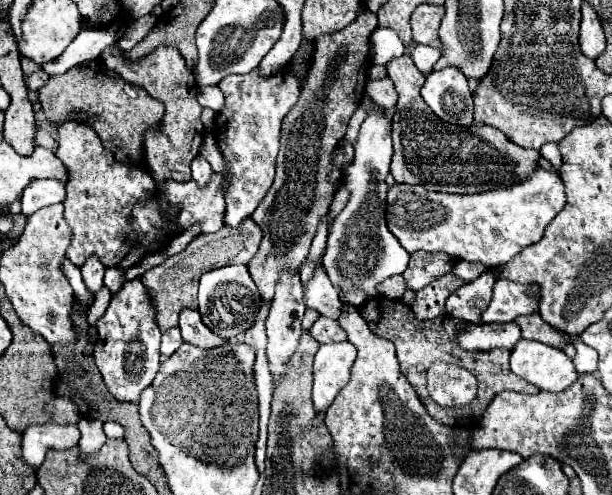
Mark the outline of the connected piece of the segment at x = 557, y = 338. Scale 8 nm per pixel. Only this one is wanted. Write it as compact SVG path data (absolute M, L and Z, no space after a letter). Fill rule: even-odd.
M539 314L519 316L519 320L515 320L515 322L521 326L523 338L527 338L527 340L539 340L539 342L555 346L555 348L563 348L563 344L569 342L567 336L563 336L561 332L551 328L547 322L543 322L543 318Z

